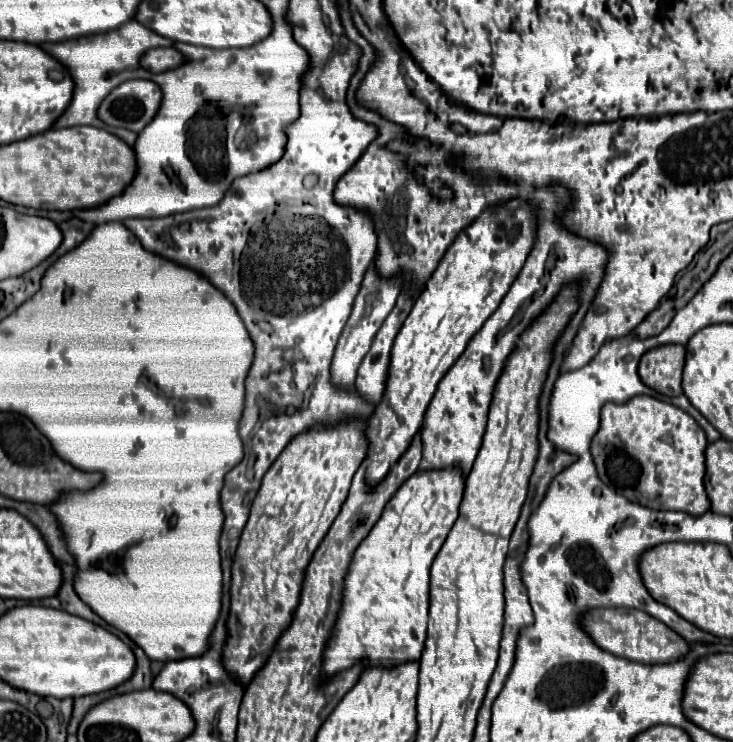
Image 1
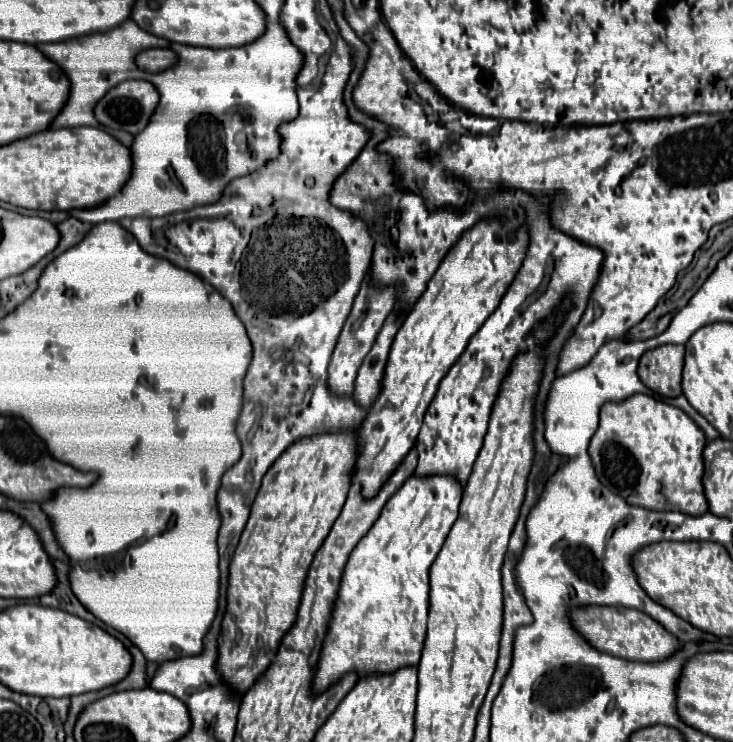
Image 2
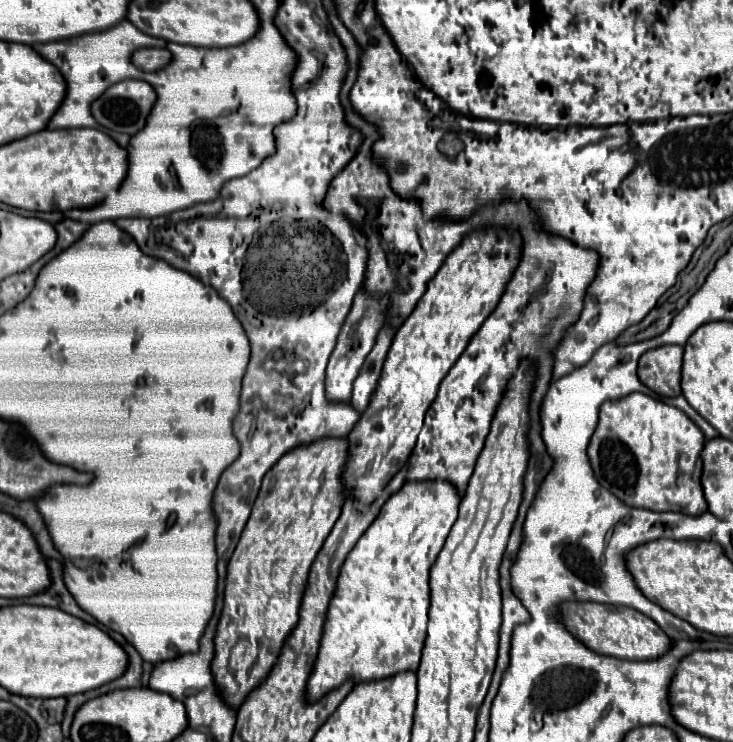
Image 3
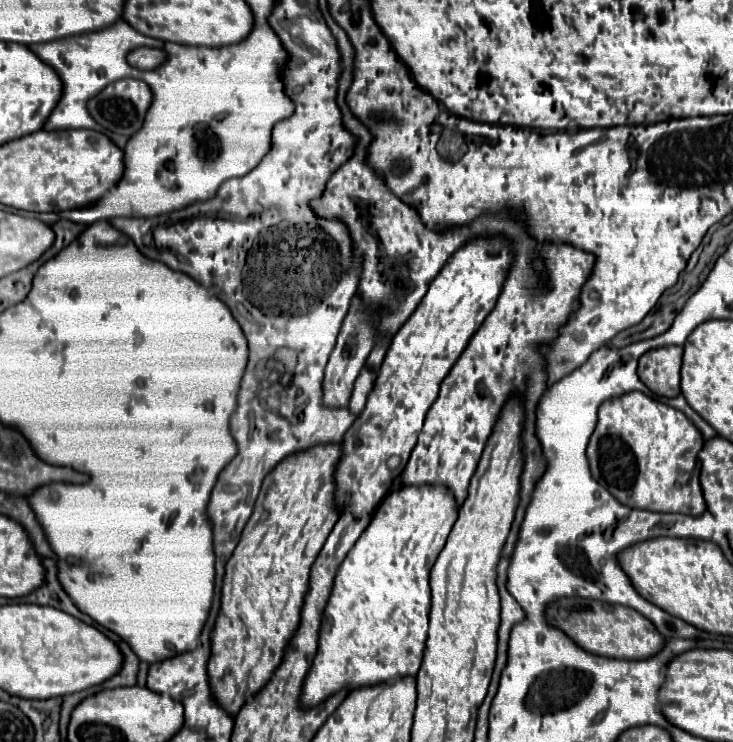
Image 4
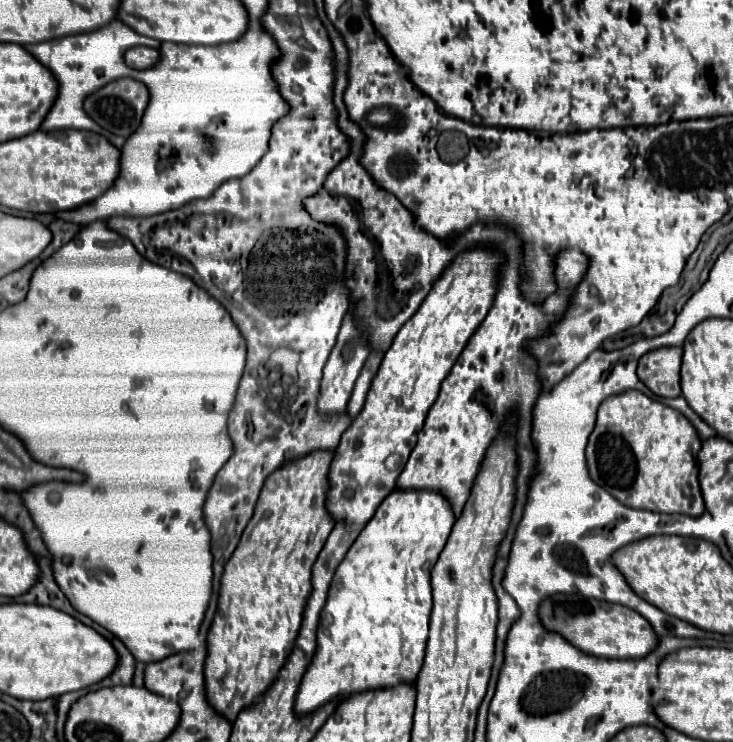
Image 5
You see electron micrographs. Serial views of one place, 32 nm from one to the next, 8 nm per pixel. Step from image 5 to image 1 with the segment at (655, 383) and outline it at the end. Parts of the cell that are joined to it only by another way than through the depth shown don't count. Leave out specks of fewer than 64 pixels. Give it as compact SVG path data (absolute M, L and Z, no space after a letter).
M666 344L648 350L638 366L638 374L646 386L664 396L682 394L682 368L686 348L680 344Z

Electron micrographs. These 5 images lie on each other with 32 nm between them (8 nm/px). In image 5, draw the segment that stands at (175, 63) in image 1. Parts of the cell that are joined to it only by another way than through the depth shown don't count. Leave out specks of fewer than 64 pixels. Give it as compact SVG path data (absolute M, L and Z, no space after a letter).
M136 46L136 48L130 48L124 56L126 64L130 68L136 68L136 70L146 70L146 68L152 68L158 60L160 60L160 52L154 50L154 48L146 48L146 46Z

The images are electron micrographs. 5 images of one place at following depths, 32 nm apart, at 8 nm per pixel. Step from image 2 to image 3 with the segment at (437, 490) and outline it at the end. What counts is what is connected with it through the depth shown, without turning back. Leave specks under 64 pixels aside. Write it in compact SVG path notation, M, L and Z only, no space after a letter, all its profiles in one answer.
M448 480L406 482L388 498L340 570L316 666L308 680L308 700L322 698L348 676L366 682L418 668L430 606L428 572L456 522L458 504L460 494Z

